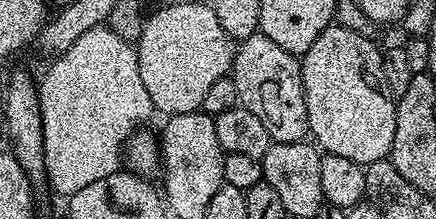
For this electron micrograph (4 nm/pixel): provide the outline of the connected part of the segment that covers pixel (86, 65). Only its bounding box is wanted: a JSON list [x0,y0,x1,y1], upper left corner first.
[37,24,153,195]

